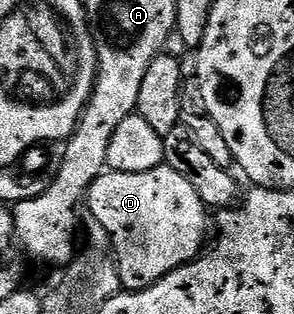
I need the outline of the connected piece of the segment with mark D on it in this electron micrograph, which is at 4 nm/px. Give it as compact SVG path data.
M165 164L140 174L100 174L99 179L87 190L85 206L91 209L90 217L95 218L97 224L101 224L101 228L105 228L111 237L110 249L115 250L113 258L118 265L119 284L124 291L147 290L157 284L157 280L169 276L169 272L198 258L204 249L203 237L207 234L207 226L209 230L208 207L203 205L201 196L197 196L197 191L189 185L189 180Z

